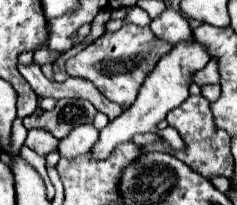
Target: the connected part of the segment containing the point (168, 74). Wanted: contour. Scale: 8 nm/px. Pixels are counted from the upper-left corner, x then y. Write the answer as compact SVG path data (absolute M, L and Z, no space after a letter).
M189 40L189 42L177 42L165 56L161 56L161 60L157 62L157 66L153 68L153 72L145 78L139 96L135 100L133 106L129 106L119 118L115 118L113 122L109 122L101 134L97 144L91 148L93 156L109 156L109 152L113 152L113 148L121 142L129 142L135 134L141 132L157 132L157 124L167 116L169 110L177 108L183 104L183 100L187 98L189 92L189 84L193 82L193 74L201 68L205 68L205 64L209 62L209 52L203 48L203 44L199 44L197 40Z

